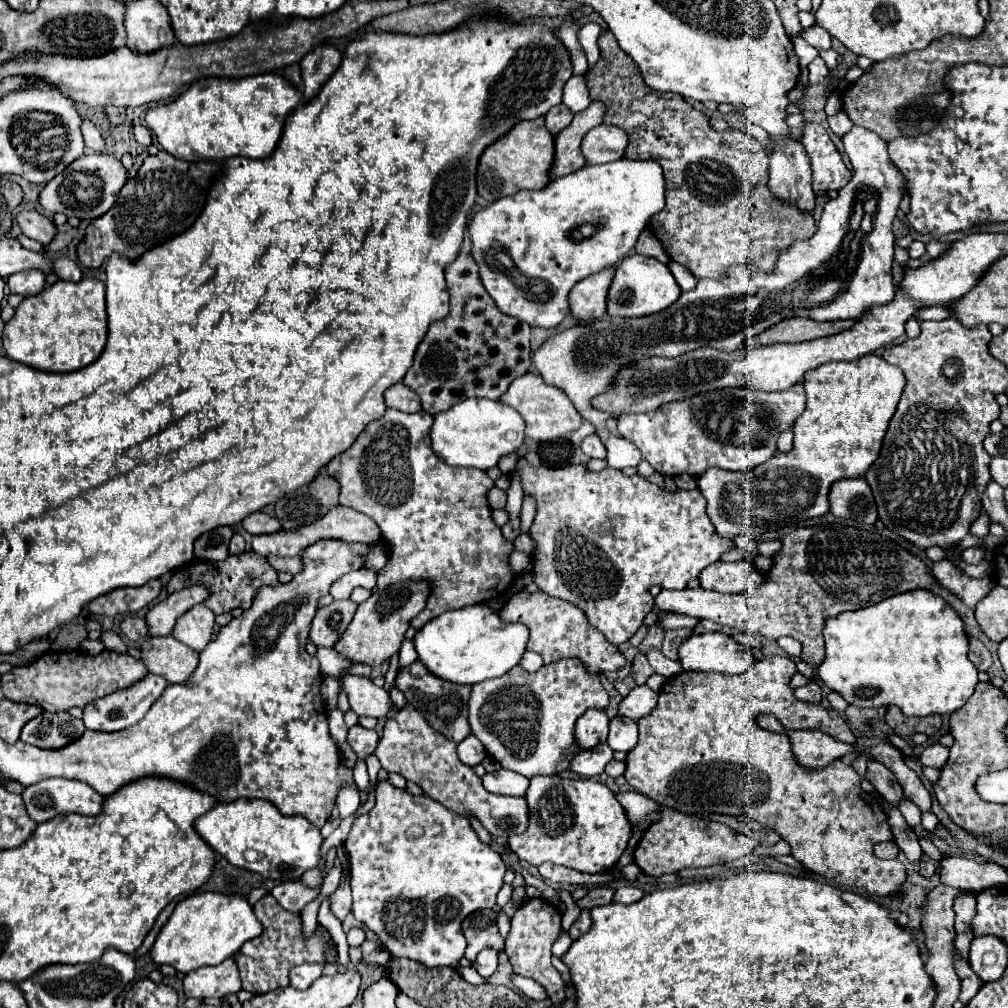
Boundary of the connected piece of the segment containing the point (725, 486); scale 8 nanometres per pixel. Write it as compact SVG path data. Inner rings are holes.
M867 354L859 360L851 360L851 362L829 362L829 364L823 364L815 370L809 370L805 374L805 394L807 394L807 406L805 406L805 412L795 420L795 426L793 426L793 450L789 452L779 452L775 454L771 460L767 460L767 464L761 464L759 468L751 470L751 472L727 472L727 470L719 470L719 468L709 468L699 480L697 480L697 486L701 490L701 494L705 496L707 500L707 516L711 518L715 530L719 532L719 536L723 538L731 538L735 540L737 536L753 536L753 538L761 538L765 532L775 532L779 528L785 528L785 526L793 526L793 522L799 522L799 520L809 520L809 518L817 518L817 516L825 516L829 512L829 488L833 482L837 480L843 480L843 478L861 478L865 476L867 468L871 468L873 460L879 456L879 450L881 450L881 444L883 444L883 436L887 432L887 426L889 426L889 420L891 416L895 414L895 408L901 400L901 390L905 386L905 376L903 372L899 372L897 366L891 366L889 362L885 362L883 358L875 356L875 354Z

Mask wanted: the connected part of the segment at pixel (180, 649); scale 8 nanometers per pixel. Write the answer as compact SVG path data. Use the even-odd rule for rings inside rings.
M157 636L143 642L141 660L151 674L163 676L169 684L175 684L189 680L199 664L199 652L187 648L173 636Z

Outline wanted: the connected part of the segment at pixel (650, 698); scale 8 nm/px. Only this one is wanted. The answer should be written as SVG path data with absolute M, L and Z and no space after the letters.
M635 686L619 704L619 714L629 716L633 720L639 720L641 716L649 714L657 704L657 692L653 692L647 686Z

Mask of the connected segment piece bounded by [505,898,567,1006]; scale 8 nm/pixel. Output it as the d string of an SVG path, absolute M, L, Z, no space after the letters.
M535 898L535 900L525 902L515 912L515 916L511 918L511 932L505 940L505 952L509 956L509 962L513 964L515 974L537 980L549 992L549 998L555 1006L559 1006L565 1000L565 988L567 988L565 980L551 964L551 946L561 936L561 932L563 932L561 912L553 908L551 904L543 902L541 898Z

